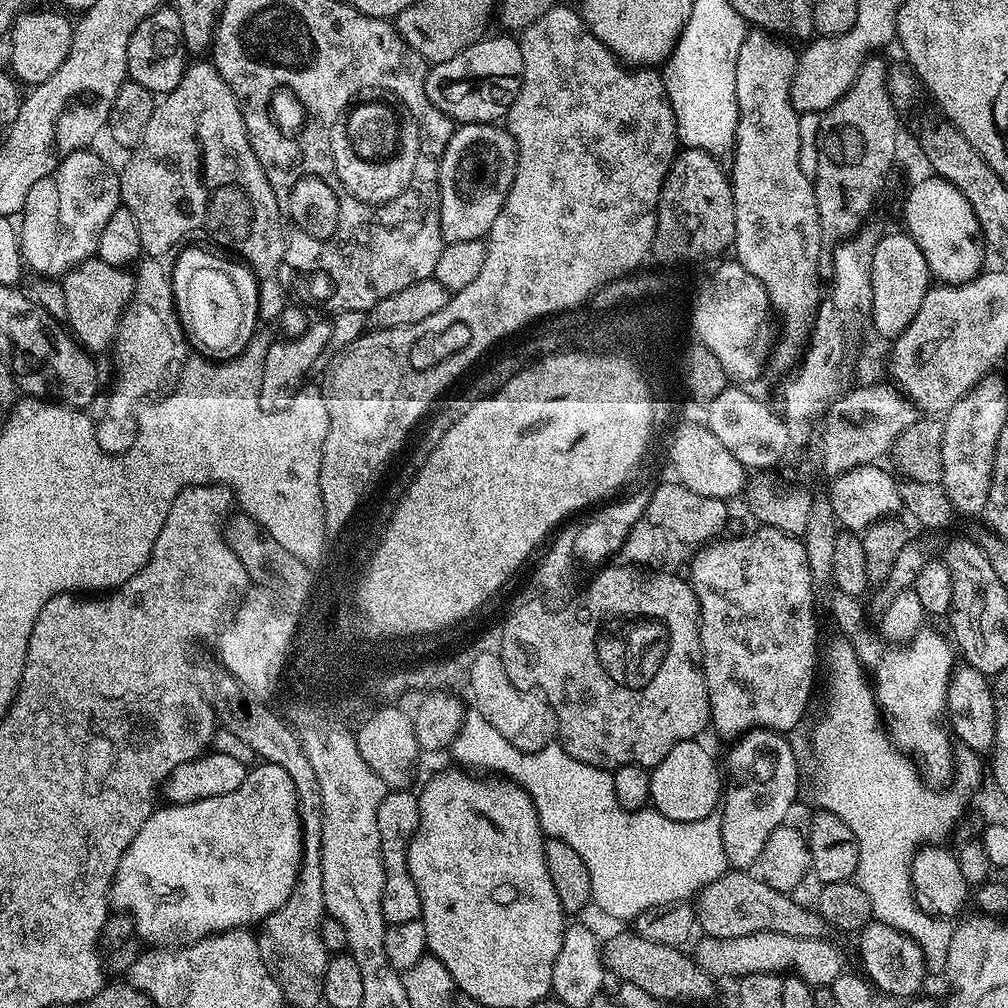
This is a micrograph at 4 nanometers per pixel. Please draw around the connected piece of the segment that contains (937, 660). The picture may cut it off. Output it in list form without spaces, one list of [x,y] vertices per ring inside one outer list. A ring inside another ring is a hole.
[[[833,591],[831,595],[832,616],[840,627],[837,628],[839,635],[850,641],[860,663],[870,670],[874,681],[876,707],[882,713],[891,742],[913,761],[919,762],[918,771],[929,785],[947,785],[954,776],[954,740],[944,721],[948,711],[948,683],[954,667],[953,645],[946,636],[944,641],[942,633],[924,626],[907,642],[886,646],[875,631],[872,633],[868,629],[868,624],[864,621],[864,608],[859,599],[837,591]]]

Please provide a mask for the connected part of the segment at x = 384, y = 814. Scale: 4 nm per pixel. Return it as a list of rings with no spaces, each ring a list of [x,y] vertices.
[[[389,790],[378,806],[378,834],[380,853],[384,863],[384,885],[382,886],[382,914],[385,925],[398,922],[414,922],[420,918],[422,902],[418,898],[418,886],[410,878],[408,869],[408,844],[420,821],[420,801],[412,790]]]

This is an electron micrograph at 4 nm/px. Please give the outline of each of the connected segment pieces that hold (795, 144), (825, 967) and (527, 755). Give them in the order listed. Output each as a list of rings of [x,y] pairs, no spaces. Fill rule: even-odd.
[[[750,30],[742,42],[742,47],[738,49],[738,66],[734,74],[734,94],[738,94],[738,126],[736,127],[736,139],[734,141],[734,151],[731,153],[732,168],[730,166],[730,179],[734,198],[734,215],[737,219],[736,241],[734,243],[735,259],[762,286],[768,295],[768,301],[772,304],[772,311],[777,317],[784,319],[784,341],[777,343],[774,348],[774,364],[780,368],[791,369],[797,363],[798,357],[802,352],[802,345],[808,339],[808,333],[812,331],[812,322],[819,308],[822,299],[822,288],[820,292],[820,275],[822,269],[820,266],[820,254],[822,245],[820,242],[820,223],[818,222],[818,206],[816,205],[816,190],[813,181],[802,170],[800,165],[800,118],[801,113],[794,110],[792,99],[790,98],[790,86],[796,73],[796,62],[798,59],[797,49],[792,49],[791,43],[785,42],[781,37],[763,30]]]
[[[755,932],[742,938],[714,938],[704,936],[697,939],[694,959],[702,971],[713,978],[733,976],[739,978],[746,974],[775,972],[788,974],[793,970],[807,984],[831,986],[845,971],[844,956],[828,941],[828,938],[809,940],[802,936],[787,936],[781,932]]]
[[[475,710],[469,711],[464,717],[464,721],[460,723],[460,729],[456,732],[456,737],[450,749],[450,755],[457,760],[459,767],[464,770],[471,770],[476,774],[495,774],[500,778],[507,778],[513,784],[521,785],[528,792],[528,797],[534,802],[538,818],[540,819],[540,829],[544,831],[551,839],[566,842],[566,846],[574,846],[574,850],[578,854],[582,854],[582,862],[586,862],[586,870],[590,870],[590,882],[592,883],[592,904],[600,907],[602,911],[613,916],[616,920],[635,921],[637,912],[650,912],[667,908],[670,904],[678,904],[687,901],[689,898],[695,897],[696,893],[701,892],[706,885],[714,882],[718,874],[729,871],[730,865],[726,858],[726,850],[722,844],[722,811],[717,810],[700,821],[680,822],[672,821],[668,817],[664,817],[662,813],[657,812],[652,806],[639,808],[636,812],[627,812],[625,808],[618,806],[618,798],[614,798],[614,782],[611,775],[606,774],[603,768],[589,768],[586,762],[578,762],[578,758],[574,758],[569,752],[563,750],[545,750],[540,752],[523,752],[515,749],[514,746],[507,741],[502,734],[498,734],[486,722],[486,718]]]

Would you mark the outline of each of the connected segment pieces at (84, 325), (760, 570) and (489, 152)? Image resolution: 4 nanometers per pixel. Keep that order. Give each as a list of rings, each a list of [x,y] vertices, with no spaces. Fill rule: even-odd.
[[[98,258],[83,261],[62,276],[66,294],[66,324],[73,336],[93,354],[113,347],[116,331],[136,289],[136,277],[128,268],[110,266]]]
[[[763,526],[757,529],[757,532],[752,532],[749,536],[736,536],[733,540],[720,538],[701,547],[697,551],[700,553],[692,560],[692,576],[690,575],[692,589],[700,603],[700,649],[704,659],[704,677],[710,698],[712,715],[710,724],[713,729],[716,727],[718,735],[732,736],[731,738],[739,738],[754,728],[768,728],[771,732],[781,734],[791,733],[791,728],[799,726],[800,719],[808,708],[808,699],[812,696],[812,682],[816,674],[816,596],[818,592],[812,587],[810,562],[806,562],[804,541],[782,530]]]
[[[499,123],[460,124],[440,163],[440,217],[445,244],[484,240],[516,177],[516,139]]]

